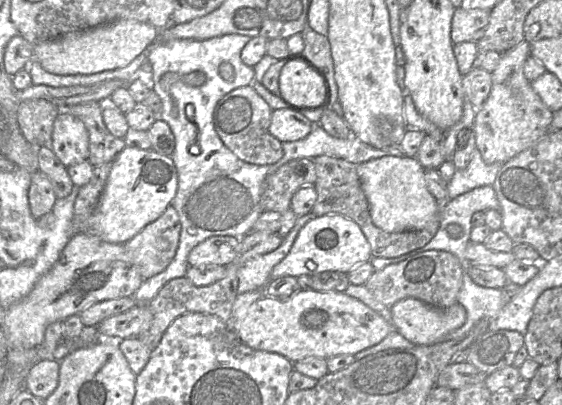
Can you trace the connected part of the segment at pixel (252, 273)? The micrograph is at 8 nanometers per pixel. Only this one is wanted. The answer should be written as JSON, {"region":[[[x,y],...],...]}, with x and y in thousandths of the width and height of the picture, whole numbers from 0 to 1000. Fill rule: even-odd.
{"region":[[[553,523],[530,536],[523,560],[491,617],[440,644],[423,672],[422,723],[432,726],[470,711],[473,721],[484,664],[511,632],[532,570],[557,538],[562,536]]]}

